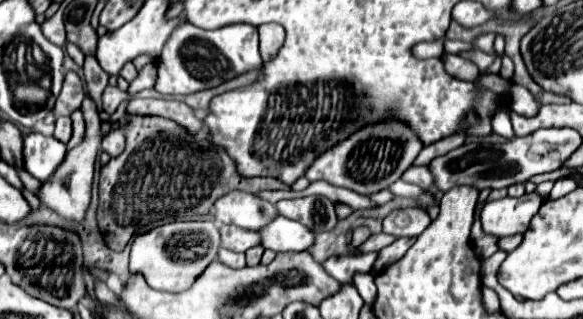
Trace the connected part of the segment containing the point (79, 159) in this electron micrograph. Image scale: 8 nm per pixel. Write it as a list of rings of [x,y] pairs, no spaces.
[[[85,96],[83,104],[81,104],[81,112],[85,116],[85,124],[87,124],[87,134],[85,140],[67,152],[63,164],[57,168],[57,172],[51,176],[51,180],[43,182],[41,192],[39,192],[39,200],[41,204],[49,206],[51,210],[55,210],[61,218],[73,222],[73,224],[81,224],[85,220],[85,212],[89,208],[89,200],[91,200],[91,182],[93,182],[93,164],[97,158],[97,152],[101,148],[101,118],[97,112],[97,106],[93,102],[93,98]]]

